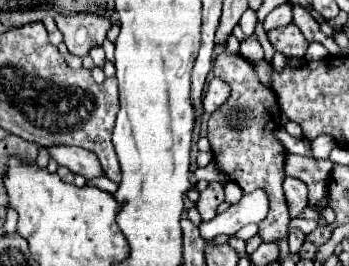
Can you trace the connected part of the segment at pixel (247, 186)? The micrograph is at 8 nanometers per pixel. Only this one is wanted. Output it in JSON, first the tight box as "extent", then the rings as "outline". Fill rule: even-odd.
{"extent":[207,50,289,242],"outline":[[[223,50],[213,62],[213,76],[219,76],[231,86],[231,96],[225,104],[215,110],[207,122],[207,138],[211,144],[213,160],[227,180],[235,182],[245,194],[255,190],[265,190],[269,198],[269,214],[259,222],[259,236],[265,242],[275,242],[287,236],[289,214],[285,206],[285,196],[281,182],[285,178],[285,148],[275,132],[281,128],[281,110],[275,92],[265,86],[249,60],[241,54],[231,54]]]}

